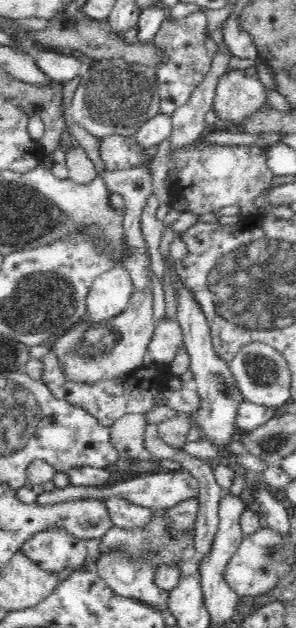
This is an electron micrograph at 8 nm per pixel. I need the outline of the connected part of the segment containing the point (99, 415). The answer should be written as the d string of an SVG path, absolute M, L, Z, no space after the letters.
M50 350L42 360L44 361L42 381L53 392L53 395L57 399L86 409L96 419L99 419L101 424L109 427L113 426L125 414L146 414L155 408L157 401L161 401L161 397L165 395L166 380L170 378L166 373L167 367L165 365L151 364L152 361L148 358L146 363L142 363L137 369L131 370L110 383L105 383L105 381L96 384L71 382L65 378L65 372L57 363L57 356L53 354L53 350Z

